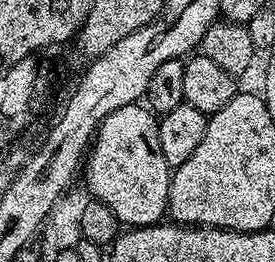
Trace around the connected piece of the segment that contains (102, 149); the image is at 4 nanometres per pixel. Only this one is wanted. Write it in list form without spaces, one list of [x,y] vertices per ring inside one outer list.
[[[144,103],[119,106],[102,118],[83,160],[88,195],[103,202],[122,225],[146,228],[166,215],[171,170],[159,146],[158,117]]]

